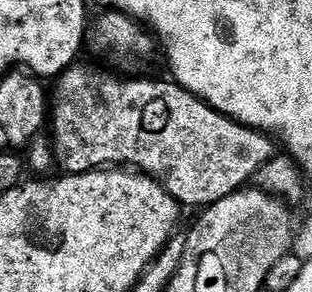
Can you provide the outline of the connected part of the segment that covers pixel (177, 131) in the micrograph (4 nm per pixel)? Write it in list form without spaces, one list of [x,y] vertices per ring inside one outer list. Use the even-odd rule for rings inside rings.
[[[82,62],[75,63],[67,68],[61,76],[57,77],[55,84],[58,85],[55,86],[54,92],[52,88],[52,103],[48,108],[48,128],[49,131],[54,131],[52,143],[57,167],[59,169],[62,167],[63,173],[73,174],[76,172],[92,172],[107,166],[129,166],[131,169],[146,173],[156,182],[160,182],[160,186],[164,186],[164,190],[168,190],[168,194],[172,194],[172,198],[187,209],[190,207],[205,210],[210,205],[228,198],[233,192],[245,189],[257,177],[258,171],[269,160],[274,159],[276,155],[275,141],[264,132],[258,132],[255,128],[237,124],[235,120],[230,120],[224,113],[217,112],[215,108],[204,103],[198,96],[193,96],[187,88],[181,88],[180,85],[171,82],[169,79],[166,80],[117,80],[116,77],[109,76],[106,72],[97,72],[94,68],[85,68]]]

